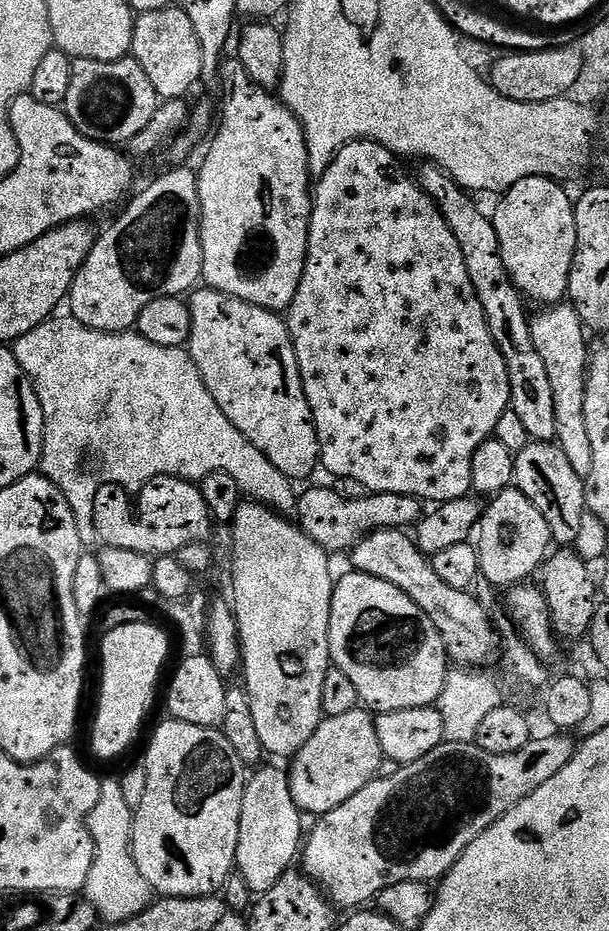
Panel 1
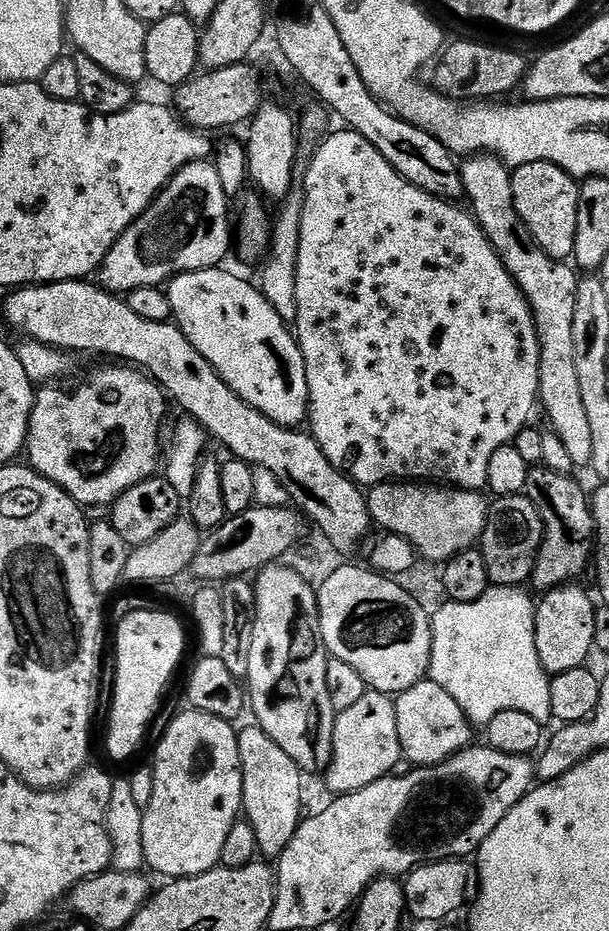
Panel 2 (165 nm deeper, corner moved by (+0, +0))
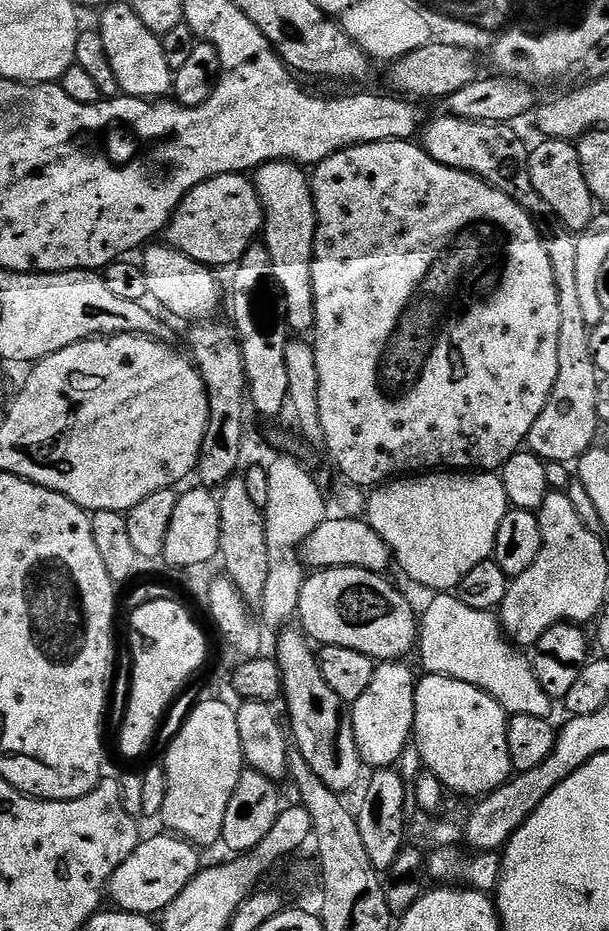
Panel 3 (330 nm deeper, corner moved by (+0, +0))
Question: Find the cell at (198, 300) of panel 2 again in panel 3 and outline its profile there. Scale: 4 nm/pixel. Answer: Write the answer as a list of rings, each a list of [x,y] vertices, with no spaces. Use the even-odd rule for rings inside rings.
[[[156,242],[143,249],[142,267],[146,274],[146,286],[148,296],[156,299],[164,308],[169,308],[176,316],[191,322],[207,321],[214,312],[220,308],[220,284],[216,281],[217,273],[209,268],[207,264],[199,264],[191,260],[186,254],[179,252],[177,248],[169,248],[167,243]]]

